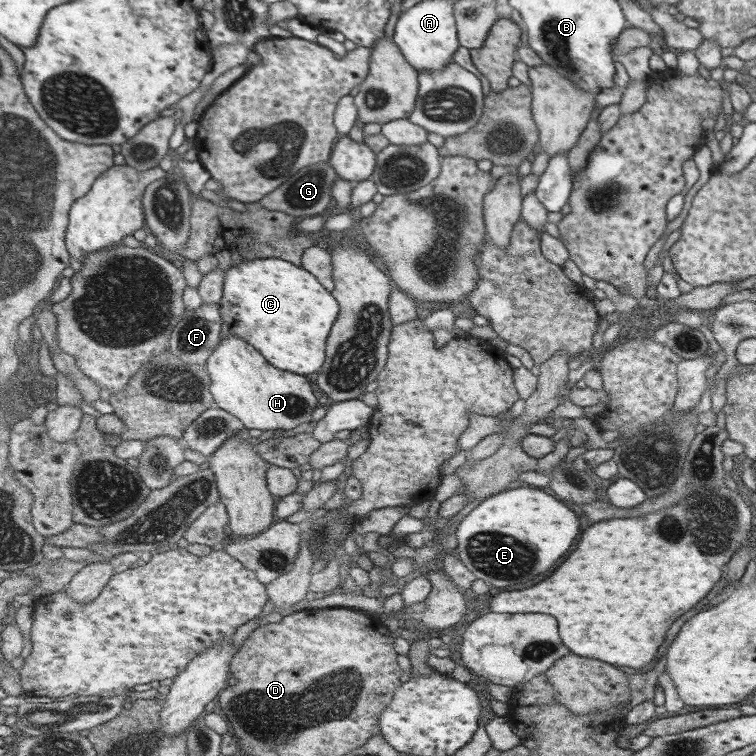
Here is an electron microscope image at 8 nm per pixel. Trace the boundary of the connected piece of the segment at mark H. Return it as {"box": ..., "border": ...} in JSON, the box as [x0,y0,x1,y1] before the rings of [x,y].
{"box":[206,334,318,431],"border":[[[228,334],[220,340],[206,368],[213,377],[212,393],[216,404],[240,418],[247,430],[284,431],[295,428],[302,422],[310,422],[311,412],[318,406],[305,376],[273,368],[255,346],[235,334]]]}

